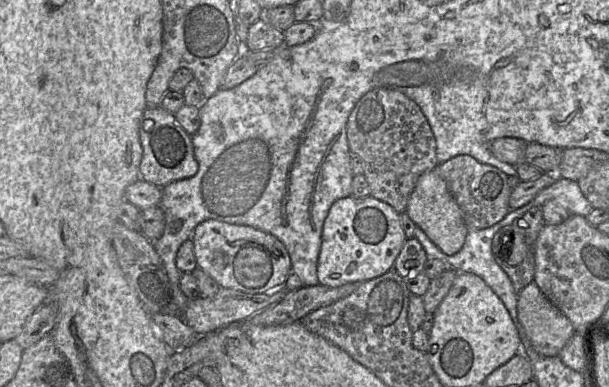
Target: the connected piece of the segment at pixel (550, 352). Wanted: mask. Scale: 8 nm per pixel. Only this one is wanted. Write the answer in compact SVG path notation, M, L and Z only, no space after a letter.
M534 281L518 293L517 316L532 348L544 357L558 356L575 333L570 320L548 300Z

